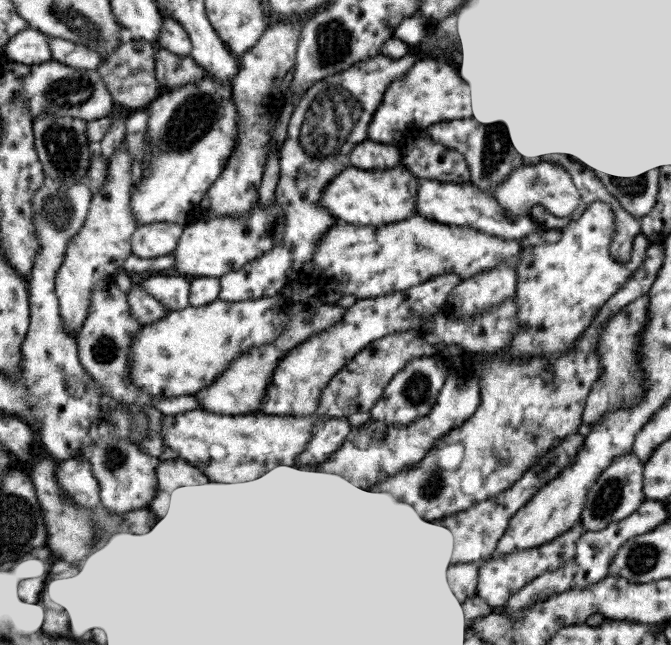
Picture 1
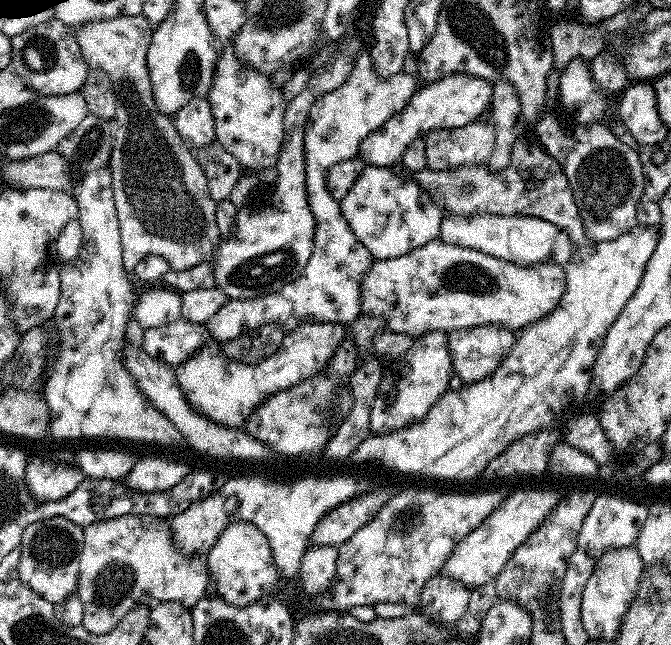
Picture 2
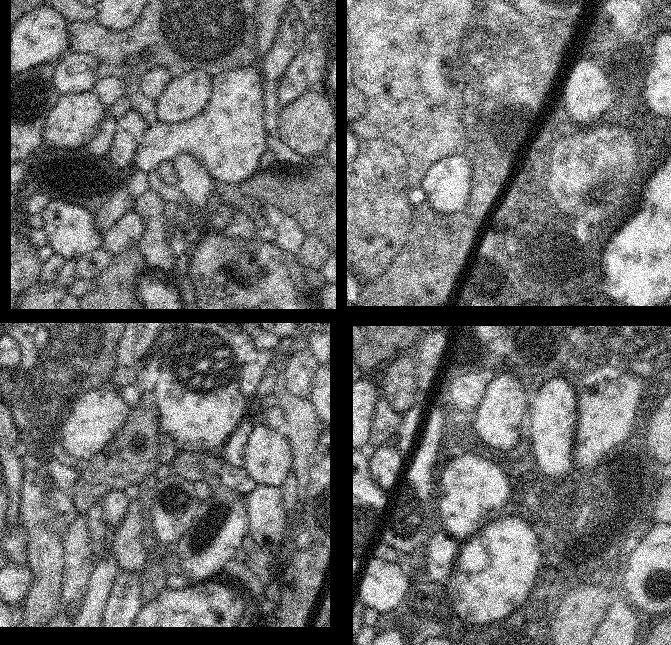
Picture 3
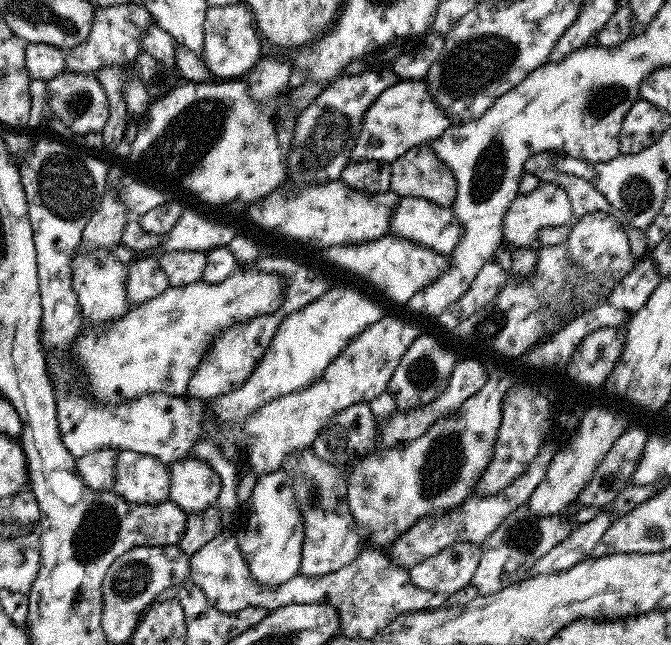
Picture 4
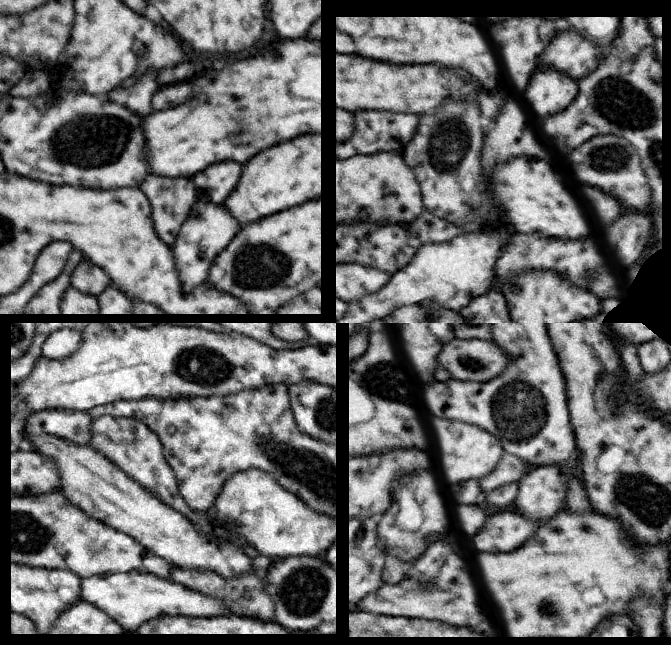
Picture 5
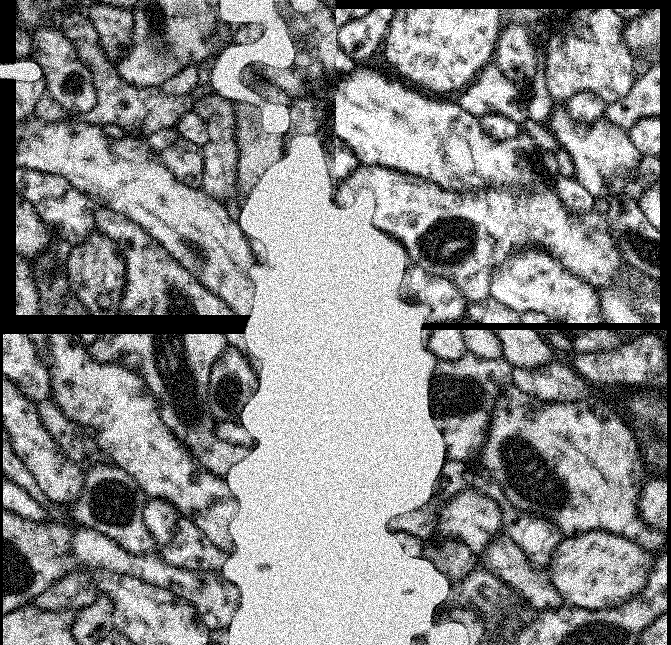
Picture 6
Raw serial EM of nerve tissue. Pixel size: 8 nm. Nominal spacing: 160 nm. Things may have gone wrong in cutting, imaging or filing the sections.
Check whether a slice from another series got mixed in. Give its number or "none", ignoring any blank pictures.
3

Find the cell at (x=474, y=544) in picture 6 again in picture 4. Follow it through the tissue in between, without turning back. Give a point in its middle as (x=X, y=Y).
(x=98, y=469)

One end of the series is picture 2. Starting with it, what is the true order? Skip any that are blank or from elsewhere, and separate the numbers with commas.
2, 1, 4, 5, 6

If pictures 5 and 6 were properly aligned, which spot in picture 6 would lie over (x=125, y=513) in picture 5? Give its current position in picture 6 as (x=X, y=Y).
(x=48, y=304)

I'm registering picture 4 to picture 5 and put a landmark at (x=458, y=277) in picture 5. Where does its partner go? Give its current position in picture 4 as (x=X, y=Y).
(x=359, y=608)

